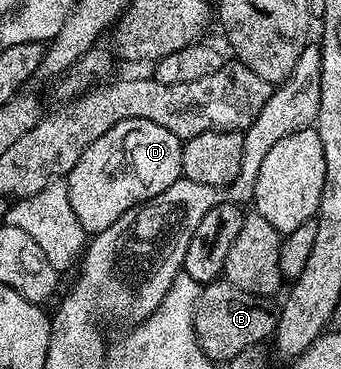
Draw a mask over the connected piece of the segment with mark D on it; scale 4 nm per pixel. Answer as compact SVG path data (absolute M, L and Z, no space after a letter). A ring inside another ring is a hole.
M131 118L111 126L103 138L95 138L69 171L67 183L75 218L86 234L107 230L127 210L163 194L181 175L182 141L171 130L143 118Z

